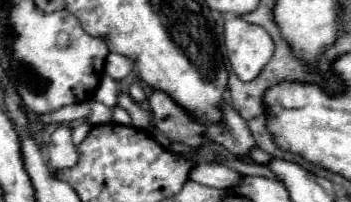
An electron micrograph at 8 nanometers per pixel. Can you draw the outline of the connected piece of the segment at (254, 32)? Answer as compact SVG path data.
M233 17L225 21L225 45L233 71L241 81L255 79L273 55L271 35L253 23Z

